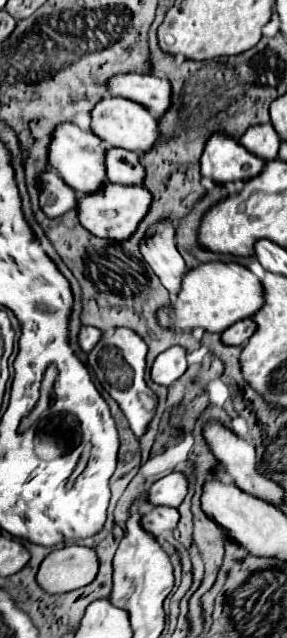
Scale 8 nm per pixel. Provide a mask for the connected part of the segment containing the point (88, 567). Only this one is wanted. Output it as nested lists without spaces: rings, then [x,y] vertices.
[[[69,545],[51,551],[37,573],[37,583],[49,593],[67,593],[95,579],[99,569],[97,555],[89,547]]]

